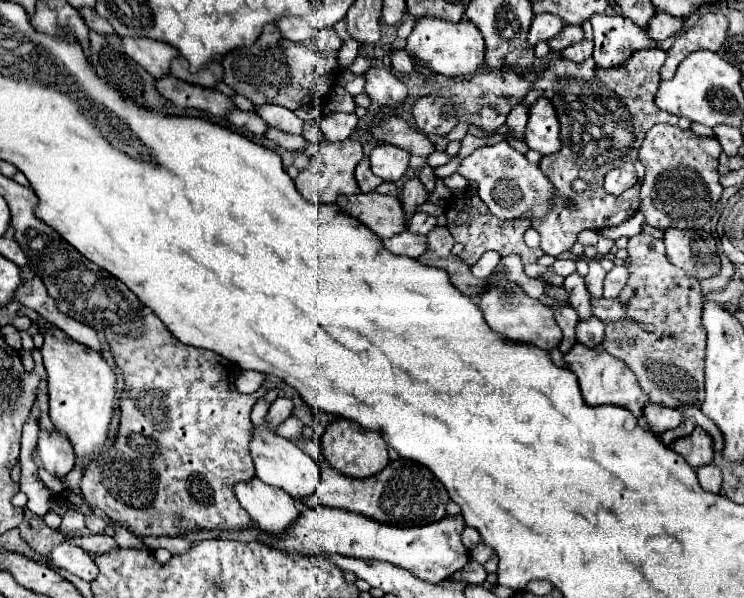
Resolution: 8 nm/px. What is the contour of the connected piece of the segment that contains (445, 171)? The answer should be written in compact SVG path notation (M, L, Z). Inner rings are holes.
M452 158L448 164L434 168L436 178L446 178L446 176L452 176L452 174L456 172L456 166L458 166L458 164L460 164L460 158Z

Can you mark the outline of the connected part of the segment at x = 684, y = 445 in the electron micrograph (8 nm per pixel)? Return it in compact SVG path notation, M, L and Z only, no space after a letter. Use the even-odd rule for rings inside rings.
M696 426L692 434L682 436L680 440L674 440L670 444L670 448L674 452L678 452L680 456L684 456L684 460L692 468L700 468L700 466L712 462L714 440L712 440L712 436L708 432L704 432L700 426Z

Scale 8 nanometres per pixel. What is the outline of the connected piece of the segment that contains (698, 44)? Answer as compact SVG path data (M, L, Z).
M710 12L704 14L696 26L688 28L686 32L676 36L674 46L668 50L668 58L660 70L662 80L670 80L674 76L678 64L696 50L710 50L718 52L718 48L724 44L728 32L728 18L720 12Z

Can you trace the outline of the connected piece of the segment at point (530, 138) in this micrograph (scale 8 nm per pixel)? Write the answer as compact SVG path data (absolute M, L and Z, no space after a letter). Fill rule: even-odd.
M540 98L530 108L530 120L526 124L526 144L530 146L530 150L540 152L542 156L558 152L562 144L558 114L546 98Z

